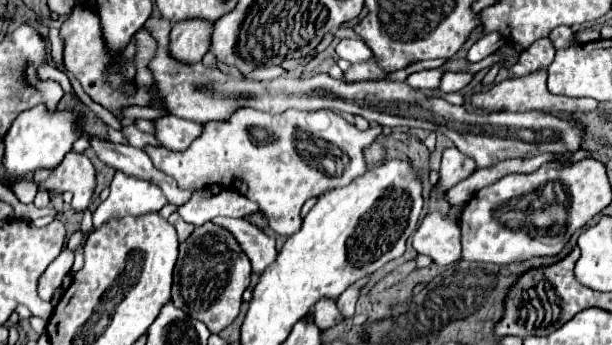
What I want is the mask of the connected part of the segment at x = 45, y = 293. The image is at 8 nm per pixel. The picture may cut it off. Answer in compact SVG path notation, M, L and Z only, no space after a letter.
M64 248L62 254L46 268L46 272L38 280L38 296L42 300L48 302L52 298L52 292L62 284L64 276L70 272L72 262L74 262L74 254Z

